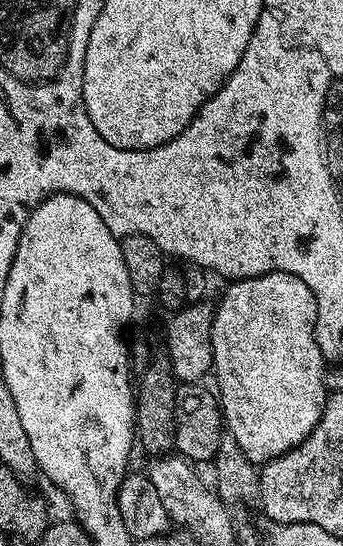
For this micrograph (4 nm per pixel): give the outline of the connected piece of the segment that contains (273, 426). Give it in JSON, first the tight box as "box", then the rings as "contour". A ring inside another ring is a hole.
{"box":[212,272,327,464],"contour":[[[271,272],[258,278],[238,278],[228,283],[229,287],[225,290],[225,299],[216,303],[214,312],[214,326],[212,328],[213,336],[213,366],[212,377],[217,377],[217,386],[215,393],[219,399],[221,413],[223,415],[224,425],[227,427],[227,433],[239,444],[243,456],[251,460],[254,464],[264,464],[283,456],[291,448],[295,448],[319,424],[321,419],[321,407],[325,404],[327,389],[325,390],[325,369],[327,363],[319,352],[317,343],[317,305],[315,296],[299,276],[291,276],[287,272]]]}

